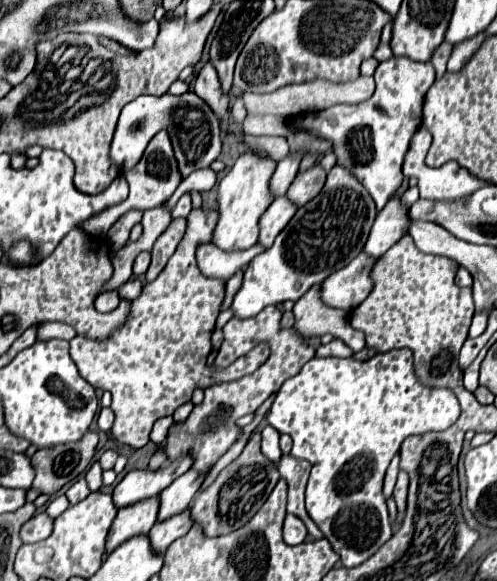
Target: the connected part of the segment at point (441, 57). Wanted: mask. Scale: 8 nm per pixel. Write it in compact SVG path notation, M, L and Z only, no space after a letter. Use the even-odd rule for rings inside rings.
M442 43L434 49L432 57L430 57L430 63L434 65L436 69L436 79L440 79L444 73L446 73L446 61L450 57L450 51L452 51L452 45L450 43Z

